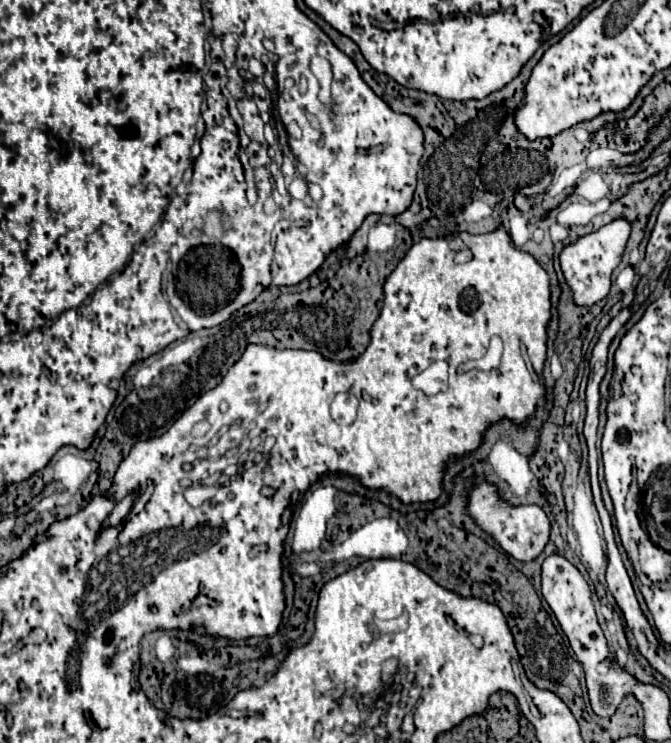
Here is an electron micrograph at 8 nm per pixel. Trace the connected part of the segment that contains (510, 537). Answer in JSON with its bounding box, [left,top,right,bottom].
[467,484,551,562]

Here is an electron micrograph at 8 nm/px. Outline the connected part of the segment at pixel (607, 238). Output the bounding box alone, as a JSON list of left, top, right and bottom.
[561,220,631,306]

